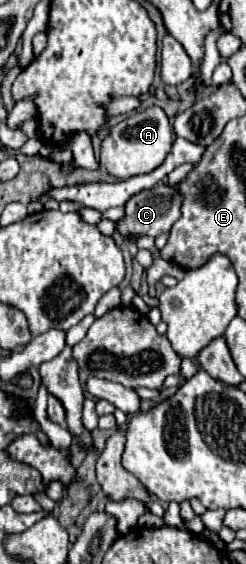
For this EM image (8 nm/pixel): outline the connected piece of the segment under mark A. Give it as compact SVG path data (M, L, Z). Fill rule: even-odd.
M159 106L147 108L147 110L139 112L137 116L131 116L127 120L119 122L111 130L111 134L105 136L103 146L101 146L101 160L99 160L101 170L105 170L107 174L111 174L119 180L147 174L163 164L163 158L171 150L173 138L175 138L173 126L171 126L169 118L165 116L165 112Z

